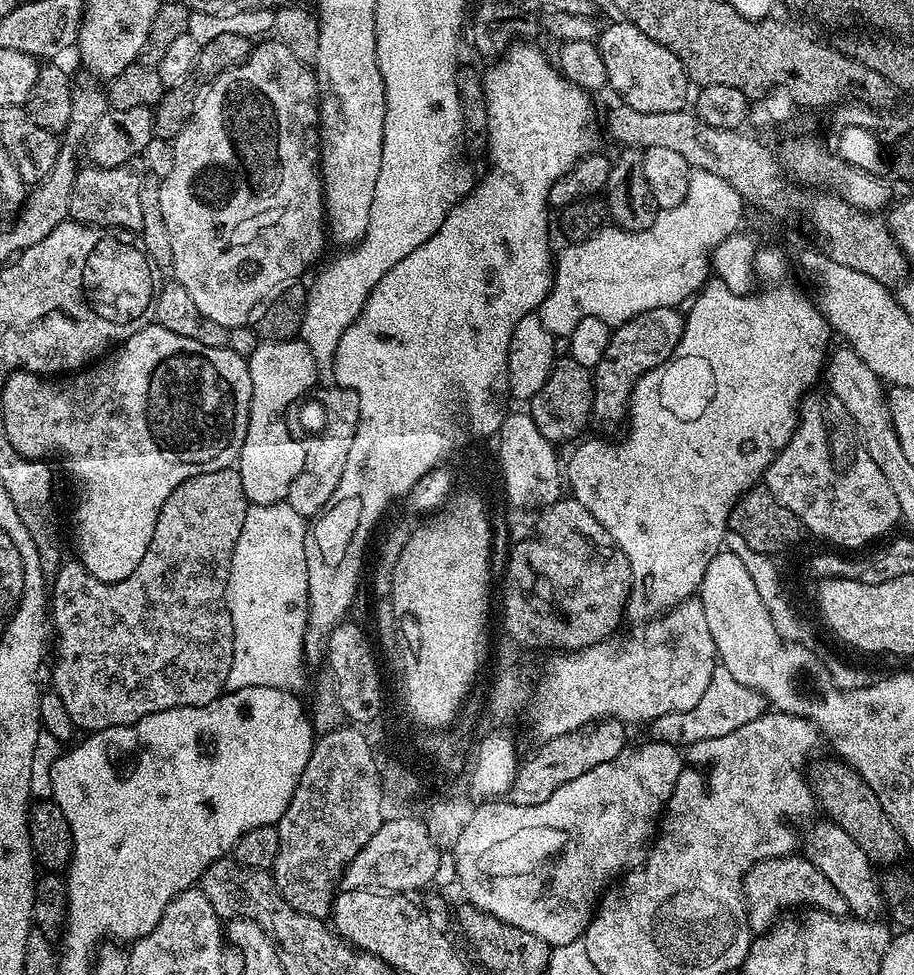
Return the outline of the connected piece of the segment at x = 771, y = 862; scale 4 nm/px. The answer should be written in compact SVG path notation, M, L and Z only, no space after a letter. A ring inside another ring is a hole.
M800 854L759 860L744 876L744 905L748 908L748 925L756 934L766 932L777 923L778 917L784 914L779 912L784 912L787 908L803 909L807 906L809 909L829 912L838 917L848 912L842 894L838 894L830 878L826 878L822 870L818 870Z

